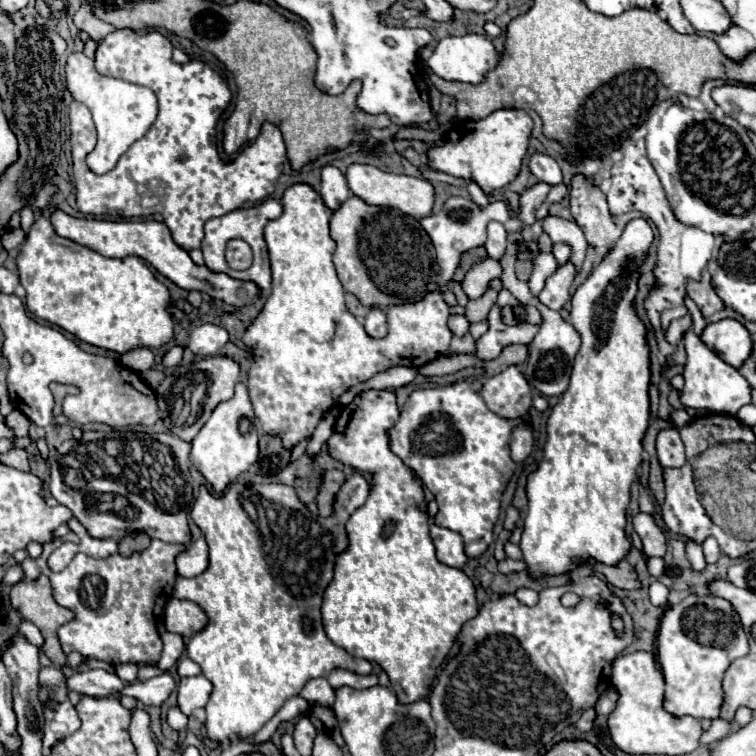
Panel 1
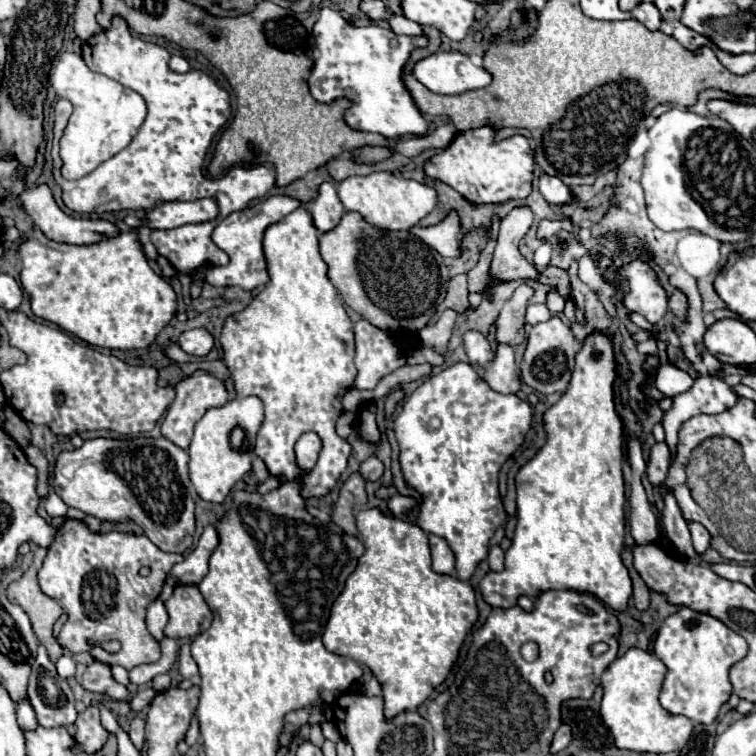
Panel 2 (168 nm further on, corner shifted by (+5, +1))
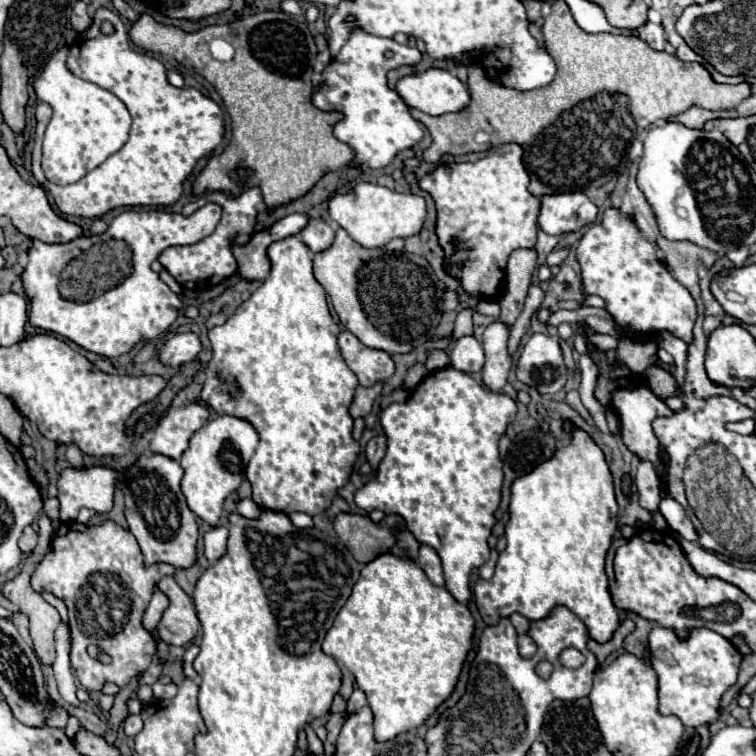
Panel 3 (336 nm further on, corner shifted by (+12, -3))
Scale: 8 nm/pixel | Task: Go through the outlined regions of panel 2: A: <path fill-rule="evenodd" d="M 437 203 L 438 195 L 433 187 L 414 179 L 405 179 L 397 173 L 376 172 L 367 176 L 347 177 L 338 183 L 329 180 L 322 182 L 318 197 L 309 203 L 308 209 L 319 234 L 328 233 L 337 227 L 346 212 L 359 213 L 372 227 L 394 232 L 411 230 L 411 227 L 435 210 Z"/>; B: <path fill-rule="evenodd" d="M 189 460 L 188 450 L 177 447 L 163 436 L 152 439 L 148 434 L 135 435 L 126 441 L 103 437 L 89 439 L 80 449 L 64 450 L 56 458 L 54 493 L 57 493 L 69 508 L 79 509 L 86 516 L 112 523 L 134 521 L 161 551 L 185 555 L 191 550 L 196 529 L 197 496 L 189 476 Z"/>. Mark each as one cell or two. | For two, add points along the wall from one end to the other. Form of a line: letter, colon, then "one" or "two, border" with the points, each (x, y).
A: two, border (335, 183), (336, 194), (346, 211)
B: one

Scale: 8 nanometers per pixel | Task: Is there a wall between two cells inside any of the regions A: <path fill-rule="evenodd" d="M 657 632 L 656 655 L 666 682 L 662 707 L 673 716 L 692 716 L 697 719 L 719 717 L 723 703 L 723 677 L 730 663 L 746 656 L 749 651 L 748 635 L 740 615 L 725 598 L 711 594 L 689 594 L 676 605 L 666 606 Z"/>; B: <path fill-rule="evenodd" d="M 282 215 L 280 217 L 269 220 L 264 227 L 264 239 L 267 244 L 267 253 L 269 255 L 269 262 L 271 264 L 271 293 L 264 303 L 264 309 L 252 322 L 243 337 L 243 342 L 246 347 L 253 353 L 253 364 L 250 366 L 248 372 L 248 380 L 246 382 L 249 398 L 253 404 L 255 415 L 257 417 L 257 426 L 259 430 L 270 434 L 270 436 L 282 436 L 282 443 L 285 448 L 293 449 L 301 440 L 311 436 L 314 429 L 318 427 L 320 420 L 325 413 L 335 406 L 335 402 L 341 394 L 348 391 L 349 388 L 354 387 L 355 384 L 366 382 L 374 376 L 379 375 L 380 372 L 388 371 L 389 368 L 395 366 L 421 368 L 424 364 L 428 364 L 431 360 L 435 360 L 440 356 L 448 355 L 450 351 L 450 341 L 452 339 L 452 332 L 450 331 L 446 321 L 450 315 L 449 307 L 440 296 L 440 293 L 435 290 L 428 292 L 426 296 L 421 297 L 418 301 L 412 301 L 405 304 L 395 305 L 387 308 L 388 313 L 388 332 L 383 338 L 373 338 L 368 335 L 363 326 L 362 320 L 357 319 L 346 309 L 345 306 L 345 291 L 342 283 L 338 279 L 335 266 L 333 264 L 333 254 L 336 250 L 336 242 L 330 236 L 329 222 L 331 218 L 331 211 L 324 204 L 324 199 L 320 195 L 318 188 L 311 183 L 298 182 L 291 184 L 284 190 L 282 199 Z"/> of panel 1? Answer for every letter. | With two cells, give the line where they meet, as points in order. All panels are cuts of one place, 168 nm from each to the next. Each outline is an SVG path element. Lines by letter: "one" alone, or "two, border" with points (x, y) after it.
A: one
B: one

